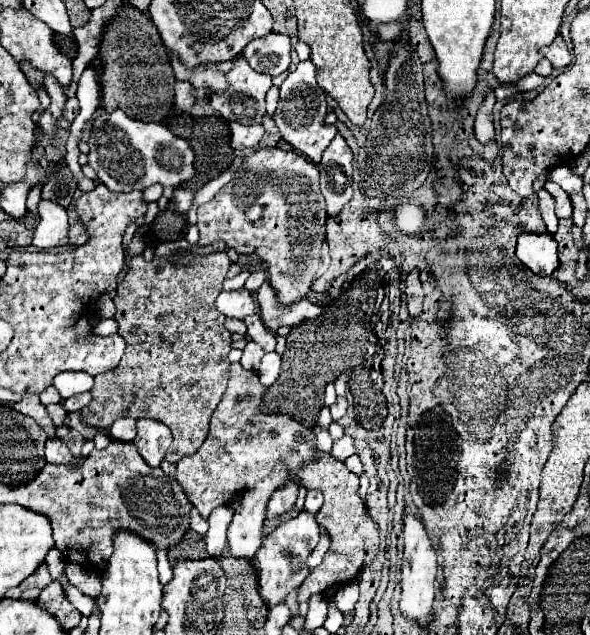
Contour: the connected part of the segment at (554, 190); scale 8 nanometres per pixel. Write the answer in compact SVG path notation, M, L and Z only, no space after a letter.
M547 180L543 188L555 198L555 214L557 214L559 218L571 218L573 206L571 206L571 200L569 200L567 192L561 190L561 188L559 188L555 182L551 182L551 180Z

